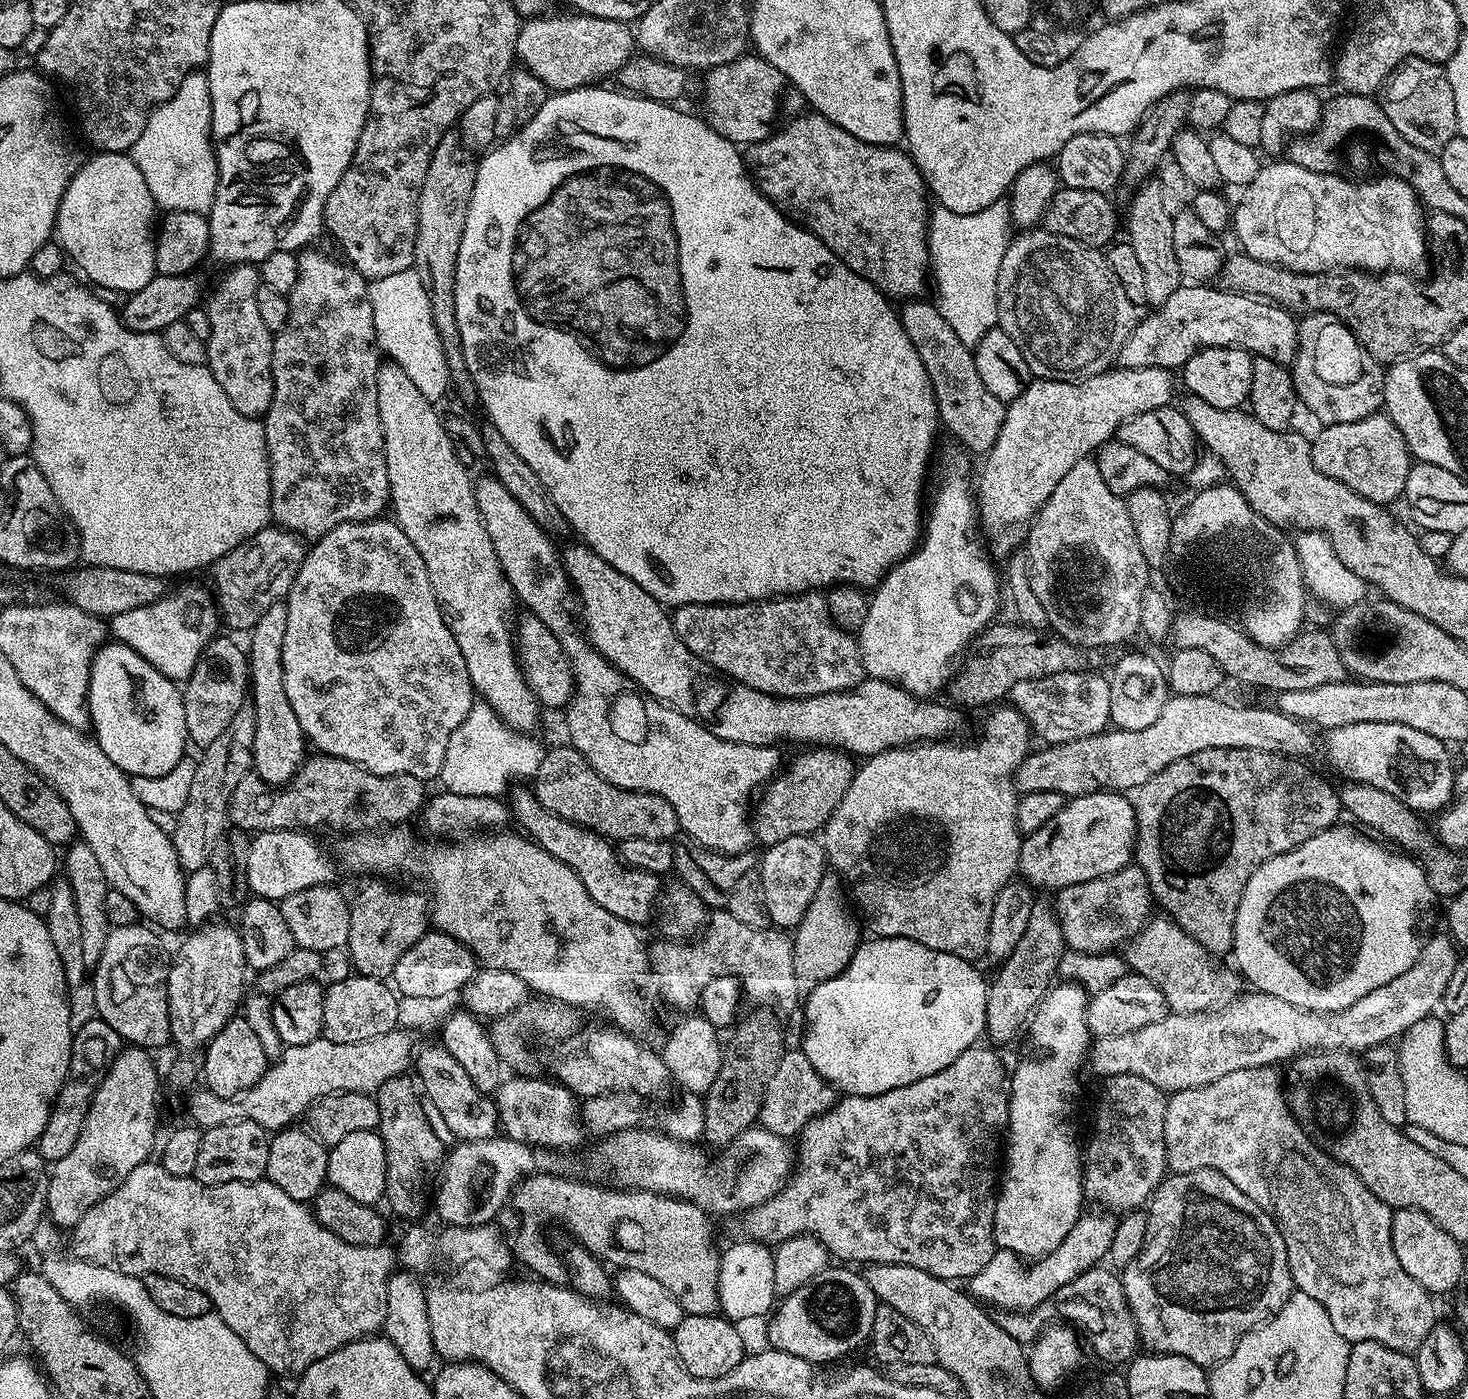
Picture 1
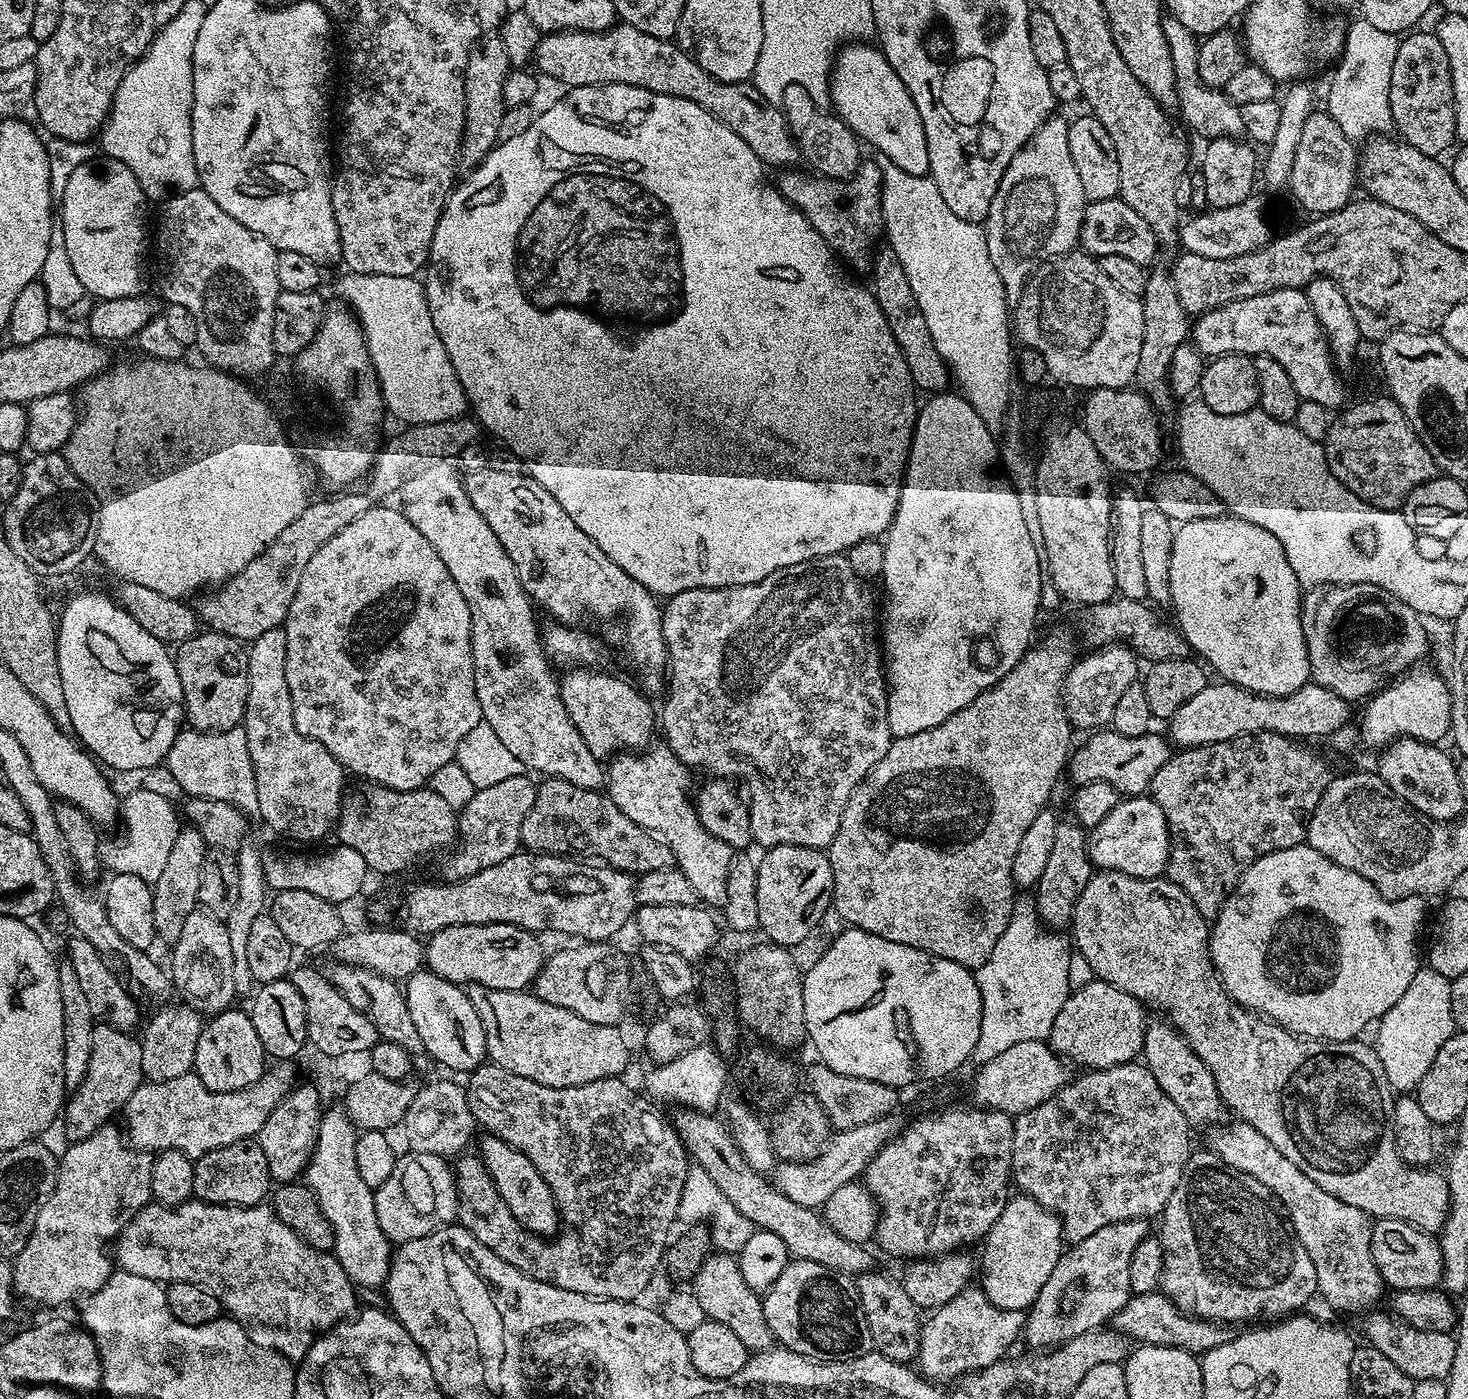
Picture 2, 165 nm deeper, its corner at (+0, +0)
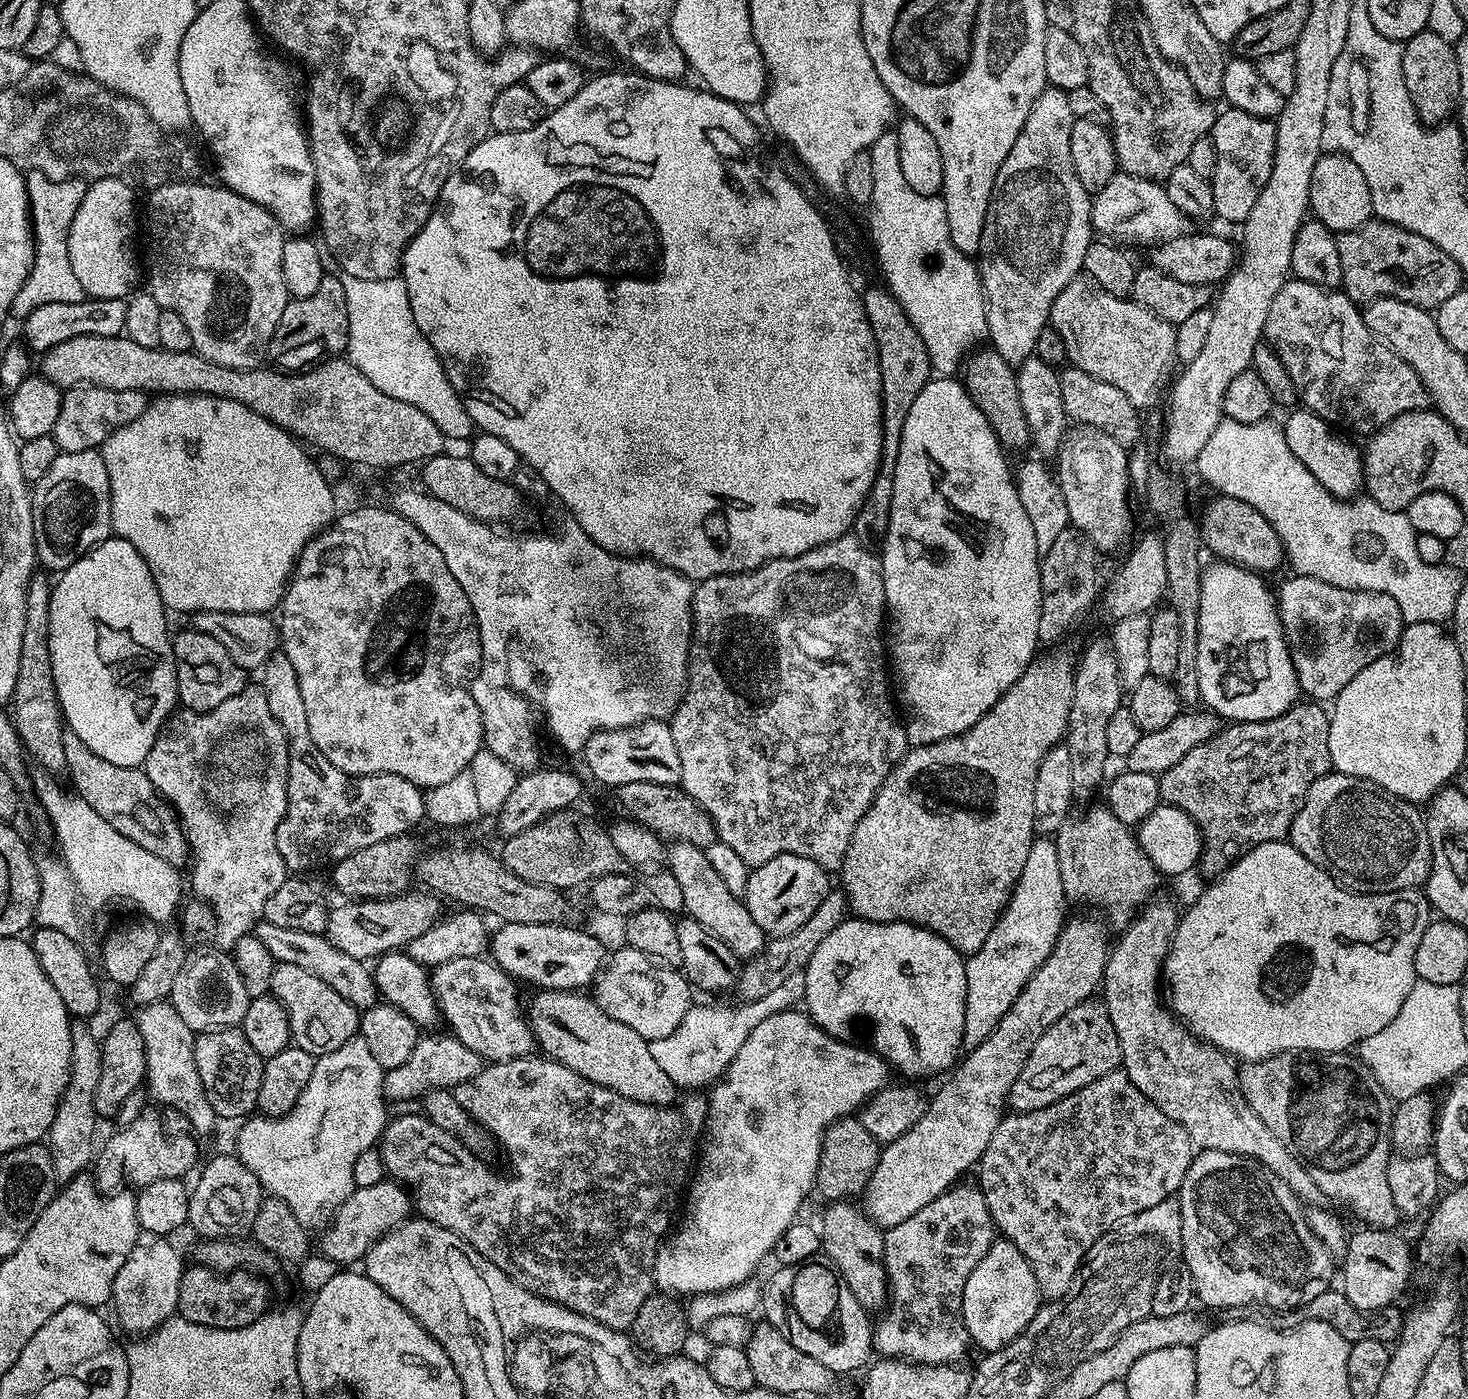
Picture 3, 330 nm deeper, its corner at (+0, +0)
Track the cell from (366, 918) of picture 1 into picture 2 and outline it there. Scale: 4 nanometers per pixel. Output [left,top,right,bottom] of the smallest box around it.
[440,774,538,881]

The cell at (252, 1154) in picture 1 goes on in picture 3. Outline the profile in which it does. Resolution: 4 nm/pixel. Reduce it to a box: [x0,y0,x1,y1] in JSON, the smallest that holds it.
[187,1154,266,1240]

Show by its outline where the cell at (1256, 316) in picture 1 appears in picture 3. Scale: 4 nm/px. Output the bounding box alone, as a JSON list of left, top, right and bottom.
[1263,278,1429,434]

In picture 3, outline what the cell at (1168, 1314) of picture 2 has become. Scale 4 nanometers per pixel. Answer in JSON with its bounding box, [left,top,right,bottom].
[1230,1290,1405,1345]

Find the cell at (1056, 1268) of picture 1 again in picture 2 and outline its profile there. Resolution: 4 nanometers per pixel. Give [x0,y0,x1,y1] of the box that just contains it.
[918,1287,1026,1381]

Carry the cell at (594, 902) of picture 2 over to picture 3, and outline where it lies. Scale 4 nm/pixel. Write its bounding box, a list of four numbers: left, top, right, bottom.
[326,890,441,962]

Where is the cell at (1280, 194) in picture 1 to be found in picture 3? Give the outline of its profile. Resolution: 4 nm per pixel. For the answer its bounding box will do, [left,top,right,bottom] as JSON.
[1092,172,1190,246]

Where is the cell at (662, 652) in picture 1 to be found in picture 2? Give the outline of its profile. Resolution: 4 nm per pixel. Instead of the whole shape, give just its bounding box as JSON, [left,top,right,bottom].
[463,467,668,676]

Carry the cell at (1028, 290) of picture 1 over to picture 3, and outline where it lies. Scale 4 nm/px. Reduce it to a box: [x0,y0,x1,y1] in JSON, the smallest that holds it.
[1048,278,1177,410]

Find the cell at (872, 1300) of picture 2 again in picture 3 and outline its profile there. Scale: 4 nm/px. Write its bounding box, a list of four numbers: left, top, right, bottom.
[818,1202,890,1314]

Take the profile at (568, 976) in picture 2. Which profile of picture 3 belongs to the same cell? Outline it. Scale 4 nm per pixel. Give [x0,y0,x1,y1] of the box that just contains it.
[594,946,694,1042]

